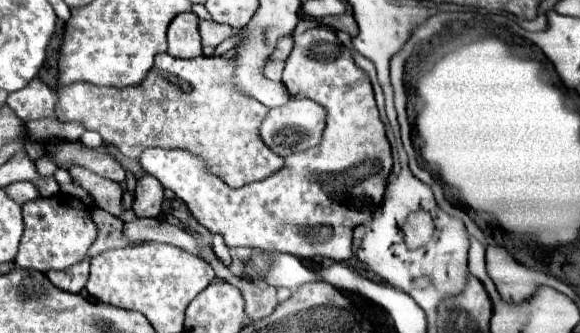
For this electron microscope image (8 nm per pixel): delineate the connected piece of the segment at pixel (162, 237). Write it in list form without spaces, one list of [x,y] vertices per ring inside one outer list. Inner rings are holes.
[[[159,219],[129,221],[123,227],[123,237],[129,241],[137,241],[137,243],[145,243],[145,241],[171,243],[171,245],[177,245],[177,247],[201,257],[197,241],[189,233],[185,233],[181,227],[169,225],[167,221],[159,221]]]

